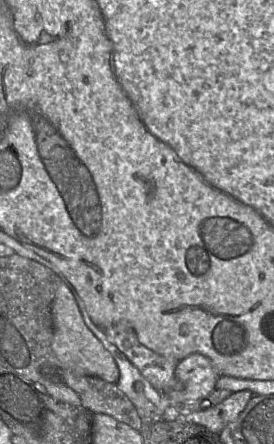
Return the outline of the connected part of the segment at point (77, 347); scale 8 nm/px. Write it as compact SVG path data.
M62 280L51 304L51 314L54 329L51 346L62 365L76 375L99 377L116 384L119 369L115 360L86 326L71 291Z

